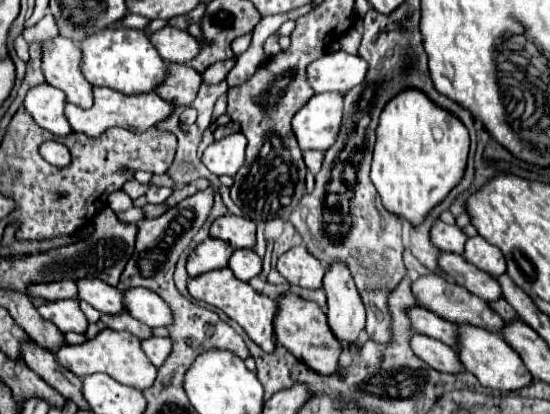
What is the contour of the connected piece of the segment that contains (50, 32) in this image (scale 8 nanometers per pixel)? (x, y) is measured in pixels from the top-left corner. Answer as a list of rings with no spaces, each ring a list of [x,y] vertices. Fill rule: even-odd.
[[[50,16],[48,18],[42,18],[36,26],[24,30],[24,38],[26,42],[32,42],[32,40],[38,40],[38,42],[46,42],[50,38],[54,38],[58,34],[58,26],[52,24]]]

